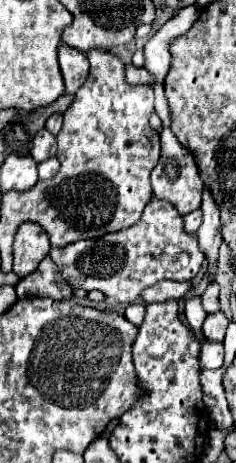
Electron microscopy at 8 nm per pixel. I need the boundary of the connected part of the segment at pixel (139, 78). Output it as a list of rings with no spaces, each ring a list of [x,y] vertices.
[[[134,63],[126,65],[126,79],[128,83],[148,83],[152,85],[152,73],[146,73],[142,67],[134,67]]]

